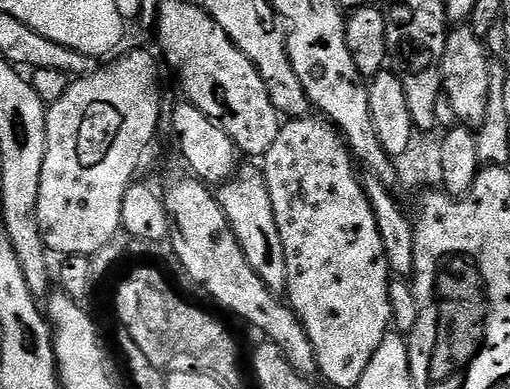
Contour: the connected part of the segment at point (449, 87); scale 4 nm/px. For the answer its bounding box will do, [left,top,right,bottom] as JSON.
[438,27,490,127]

